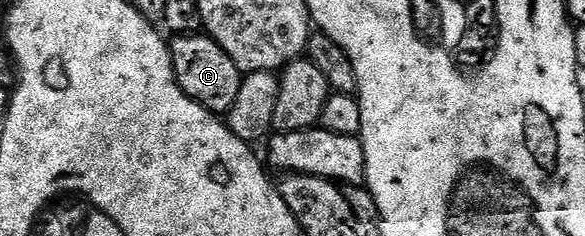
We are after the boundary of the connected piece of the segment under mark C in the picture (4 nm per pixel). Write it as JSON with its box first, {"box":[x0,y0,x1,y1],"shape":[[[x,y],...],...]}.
{"box":[169,34,243,114],"shape":[[[208,34],[174,35],[169,44],[169,53],[173,59],[173,73],[177,84],[190,98],[199,102],[209,112],[227,114],[231,106],[235,104],[235,94],[239,94],[239,86],[243,79],[243,73],[237,69],[235,62],[225,53]]]}

